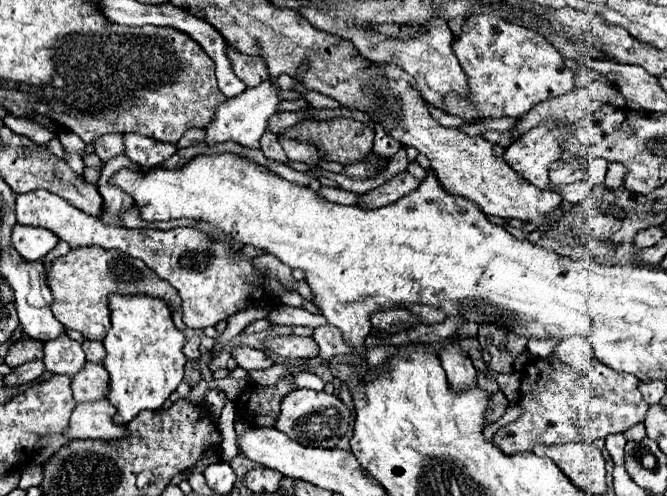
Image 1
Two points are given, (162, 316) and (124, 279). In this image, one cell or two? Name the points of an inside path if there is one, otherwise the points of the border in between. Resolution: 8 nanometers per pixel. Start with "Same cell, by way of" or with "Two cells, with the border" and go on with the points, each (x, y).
Two cells, with the border (109, 320), (108, 296), (113, 293), (123, 295), (143, 294), (153, 296), (154, 298), (161, 298), (164, 302), (168, 303), (168, 306), (173, 311)

